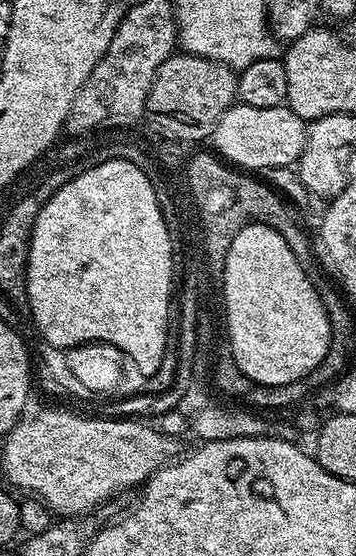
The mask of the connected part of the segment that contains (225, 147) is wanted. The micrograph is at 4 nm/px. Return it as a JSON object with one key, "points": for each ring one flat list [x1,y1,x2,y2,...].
{"points":[[238,103,220,117,212,136,213,150,225,162,254,173,269,167,293,168,306,144,307,120,301,119,285,105,272,109,256,109,252,105]]}

